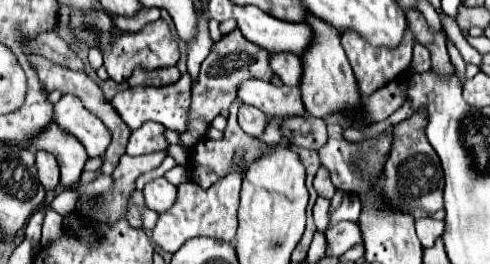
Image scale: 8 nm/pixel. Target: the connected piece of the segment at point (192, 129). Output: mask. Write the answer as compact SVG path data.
M233 30L231 34L223 36L221 42L213 44L211 54L205 58L205 62L201 64L201 72L199 72L199 80L193 86L193 102L191 102L191 110L189 110L189 126L185 132L179 134L181 144L191 148L195 146L195 142L199 142L199 138L205 138L209 124L213 122L213 118L221 112L221 96L225 98L233 98L237 94L237 86L239 82L247 80L247 78L259 78L259 80L271 80L273 70L269 68L269 52L263 50L261 46L255 46L253 42L249 42L247 38L243 38L243 34L239 30Z

